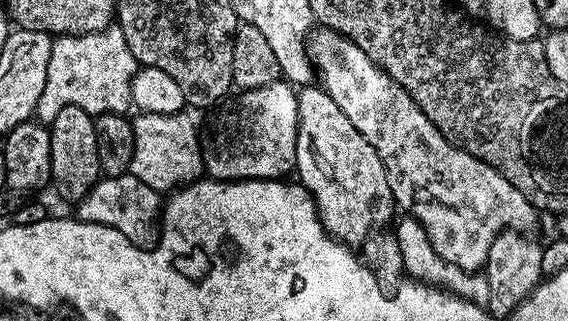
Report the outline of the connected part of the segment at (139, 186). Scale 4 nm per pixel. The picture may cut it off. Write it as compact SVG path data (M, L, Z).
M130 173L117 177L100 177L84 193L82 199L78 200L77 207L77 217L81 221L117 229L117 233L121 233L130 243L136 245L152 242L161 219L160 192L154 191L149 185L145 185L145 181Z

